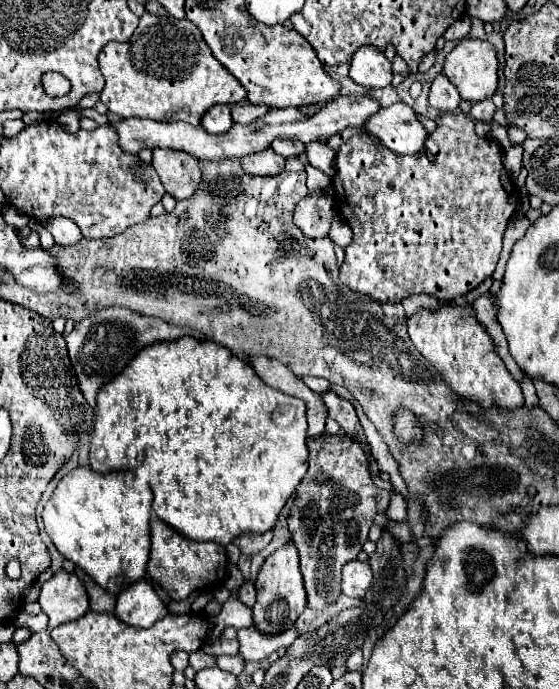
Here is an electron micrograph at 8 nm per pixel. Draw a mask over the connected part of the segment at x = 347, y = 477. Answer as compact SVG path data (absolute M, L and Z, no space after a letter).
M319 434L307 438L309 468L297 486L297 498L289 510L289 534L301 558L307 606L323 610L339 594L341 566L363 550L373 516L385 512L391 494L373 486L367 456L361 444L347 434Z

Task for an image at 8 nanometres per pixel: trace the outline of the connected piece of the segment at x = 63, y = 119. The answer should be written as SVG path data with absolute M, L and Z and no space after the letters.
M75 110L59 116L59 124L61 124L67 132L77 132L77 130L81 128L81 126L79 126L79 120L81 120L81 114L75 112Z

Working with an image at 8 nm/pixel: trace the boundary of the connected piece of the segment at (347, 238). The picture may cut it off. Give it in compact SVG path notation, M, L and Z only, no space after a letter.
M335 216L331 222L331 230L329 230L329 240L341 248L347 248L353 240L353 232L349 228L349 224L345 222L345 218Z

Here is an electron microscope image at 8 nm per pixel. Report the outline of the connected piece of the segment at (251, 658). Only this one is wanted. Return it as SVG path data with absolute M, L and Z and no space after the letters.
M295 626L279 636L267 636L267 634L257 632L255 628L241 628L237 632L239 654L245 658L245 662L261 662L271 652L279 648L289 648L297 640L297 636L299 632Z

